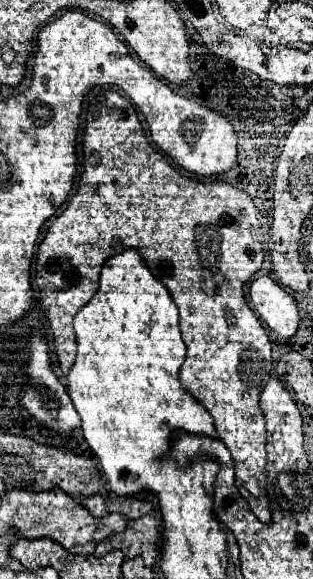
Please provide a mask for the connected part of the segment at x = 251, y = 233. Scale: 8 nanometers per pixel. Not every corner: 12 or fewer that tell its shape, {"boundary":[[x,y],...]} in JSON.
{"boundary":[[116,91],[36,255],[60,369],[100,265],[138,249],[262,523],[272,375],[252,199],[180,175]]}

